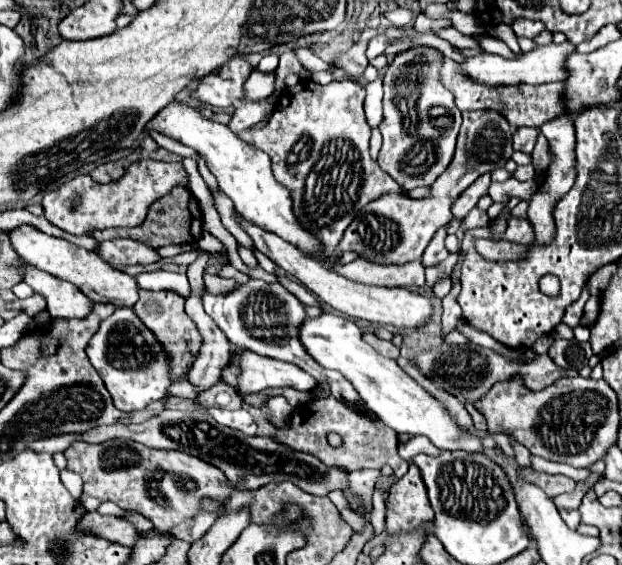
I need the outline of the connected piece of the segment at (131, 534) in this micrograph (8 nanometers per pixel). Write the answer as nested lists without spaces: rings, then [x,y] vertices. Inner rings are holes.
[[[86,513],[86,517],[80,519],[80,531],[84,533],[90,533],[94,537],[100,537],[100,539],[108,539],[112,543],[118,543],[118,545],[134,545],[136,539],[138,539],[138,531],[118,519],[118,517],[106,517],[106,515],[98,515],[98,513]]]

